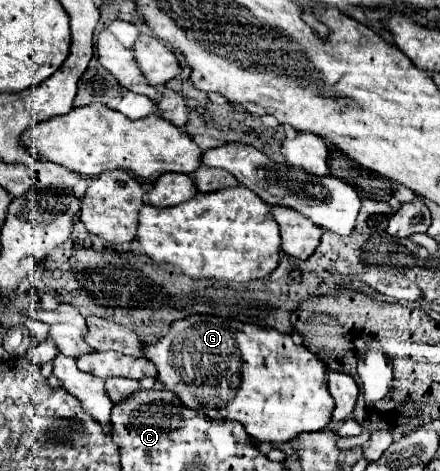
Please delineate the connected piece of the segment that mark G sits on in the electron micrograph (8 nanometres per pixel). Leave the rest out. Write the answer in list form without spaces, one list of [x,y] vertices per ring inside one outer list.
[[[192,316],[176,322],[170,334],[154,344],[142,346],[144,358],[150,360],[158,376],[156,380],[172,390],[186,408],[204,412],[212,420],[236,420],[244,426],[250,438],[258,442],[286,442],[300,432],[316,432],[328,426],[334,400],[326,384],[326,366],[304,344],[296,344],[290,334],[280,334],[274,328],[244,324],[220,316]]]

